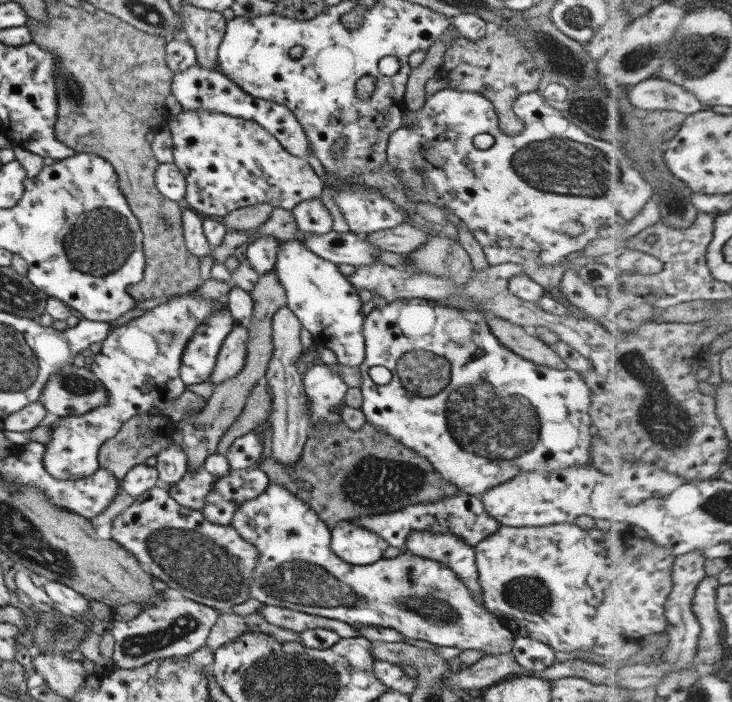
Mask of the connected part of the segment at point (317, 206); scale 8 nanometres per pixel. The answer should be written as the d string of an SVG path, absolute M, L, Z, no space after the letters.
M318 197L299 202L291 211L302 238L326 234L332 229L332 216Z

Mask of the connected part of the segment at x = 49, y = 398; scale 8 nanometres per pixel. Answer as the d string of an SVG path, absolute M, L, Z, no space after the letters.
M70 363L52 375L40 401L47 412L70 418L106 406L108 393L91 370Z

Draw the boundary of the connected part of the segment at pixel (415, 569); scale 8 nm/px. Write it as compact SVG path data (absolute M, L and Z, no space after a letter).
M269 483L256 498L239 504L230 526L248 543L257 546L259 563L250 585L251 598L264 605L281 606L339 620L346 624L377 626L397 630L405 638L426 640L436 646L455 646L460 650L480 650L487 655L512 651L513 632L473 595L471 588L449 566L412 553L382 558L369 565L352 565L336 556L331 549L331 528L301 498L278 483Z

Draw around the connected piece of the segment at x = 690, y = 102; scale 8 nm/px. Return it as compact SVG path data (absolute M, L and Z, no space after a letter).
M652 77L630 89L630 98L638 108L684 110L686 114L704 111L704 103L687 88L663 78Z

